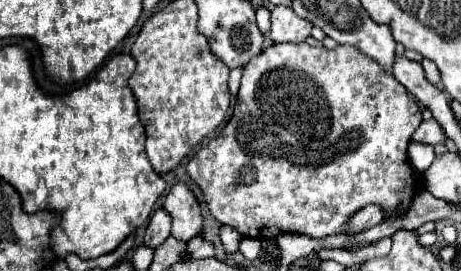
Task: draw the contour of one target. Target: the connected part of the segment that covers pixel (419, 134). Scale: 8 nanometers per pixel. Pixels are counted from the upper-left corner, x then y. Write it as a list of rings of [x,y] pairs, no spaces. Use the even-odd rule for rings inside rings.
[[[431,118],[431,120],[427,120],[427,122],[421,122],[421,126],[419,126],[419,128],[415,130],[415,134],[413,134],[413,140],[435,146],[435,144],[439,144],[439,142],[445,140],[445,134],[443,134],[441,126]]]

